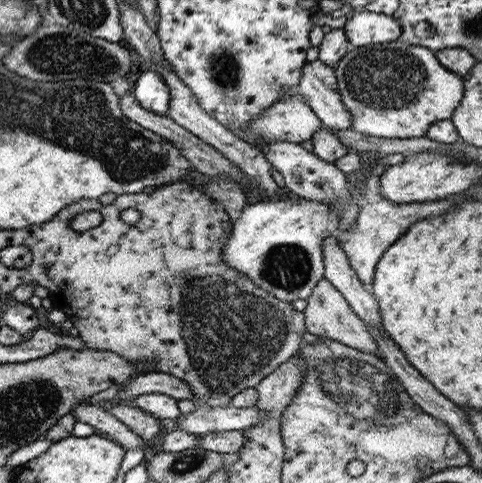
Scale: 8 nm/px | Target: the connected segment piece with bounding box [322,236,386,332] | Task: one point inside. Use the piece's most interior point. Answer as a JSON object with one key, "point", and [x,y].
{"point":[338,271]}

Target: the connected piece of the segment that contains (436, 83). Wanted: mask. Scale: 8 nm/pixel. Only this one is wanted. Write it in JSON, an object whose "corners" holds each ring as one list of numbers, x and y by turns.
{"corners":[[402,40,350,47,335,70,342,102,352,116,352,129,360,134,398,139,424,137,430,125,451,118,464,96,463,78,444,68,434,51]]}

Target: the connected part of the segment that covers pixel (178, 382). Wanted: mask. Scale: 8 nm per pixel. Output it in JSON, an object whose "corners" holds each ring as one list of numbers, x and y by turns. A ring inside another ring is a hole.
{"corners":[[148,372,135,375,126,384,126,388,120,390,118,401,127,402,138,395,146,393,162,393,180,400,194,400,194,393,190,385,178,377,165,372]]}

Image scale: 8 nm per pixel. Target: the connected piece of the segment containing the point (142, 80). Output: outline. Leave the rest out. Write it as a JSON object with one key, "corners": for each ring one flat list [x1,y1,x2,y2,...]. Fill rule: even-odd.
{"corners":[[141,67,135,74,134,94,142,108,158,115,166,115,170,104,170,87,162,75,152,68]]}

